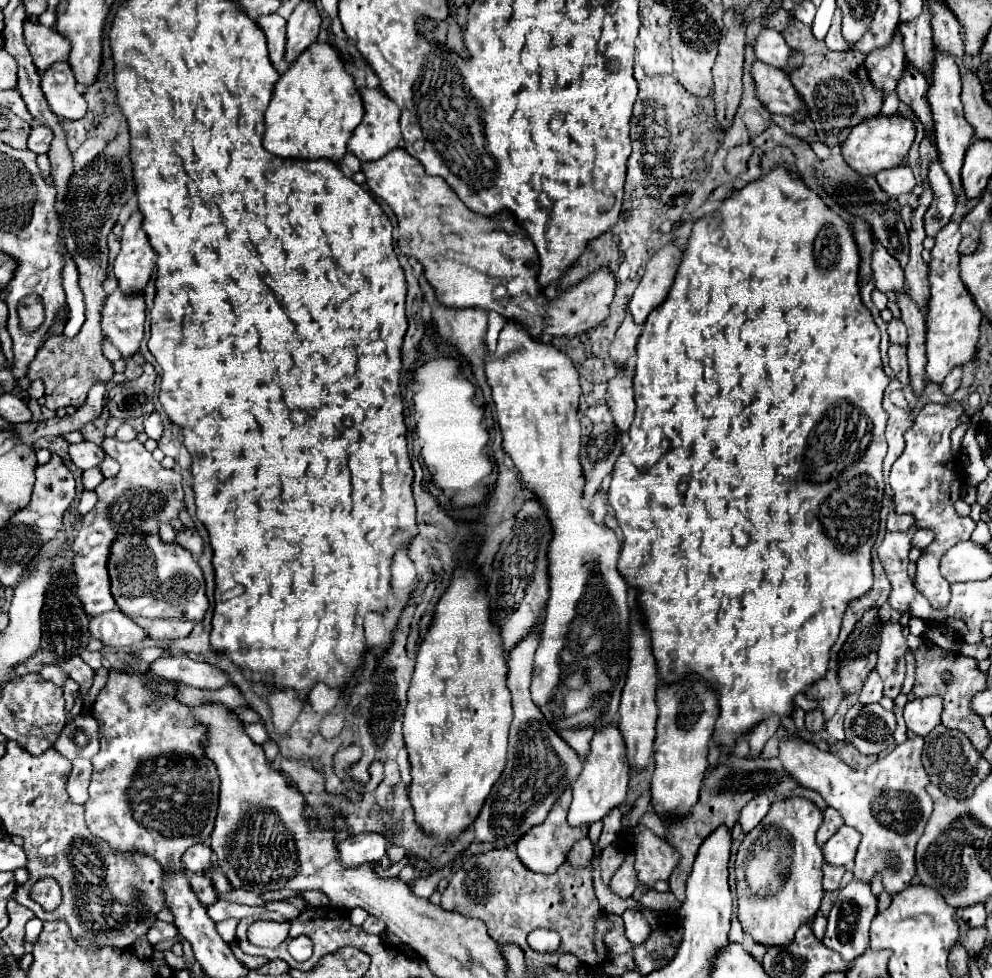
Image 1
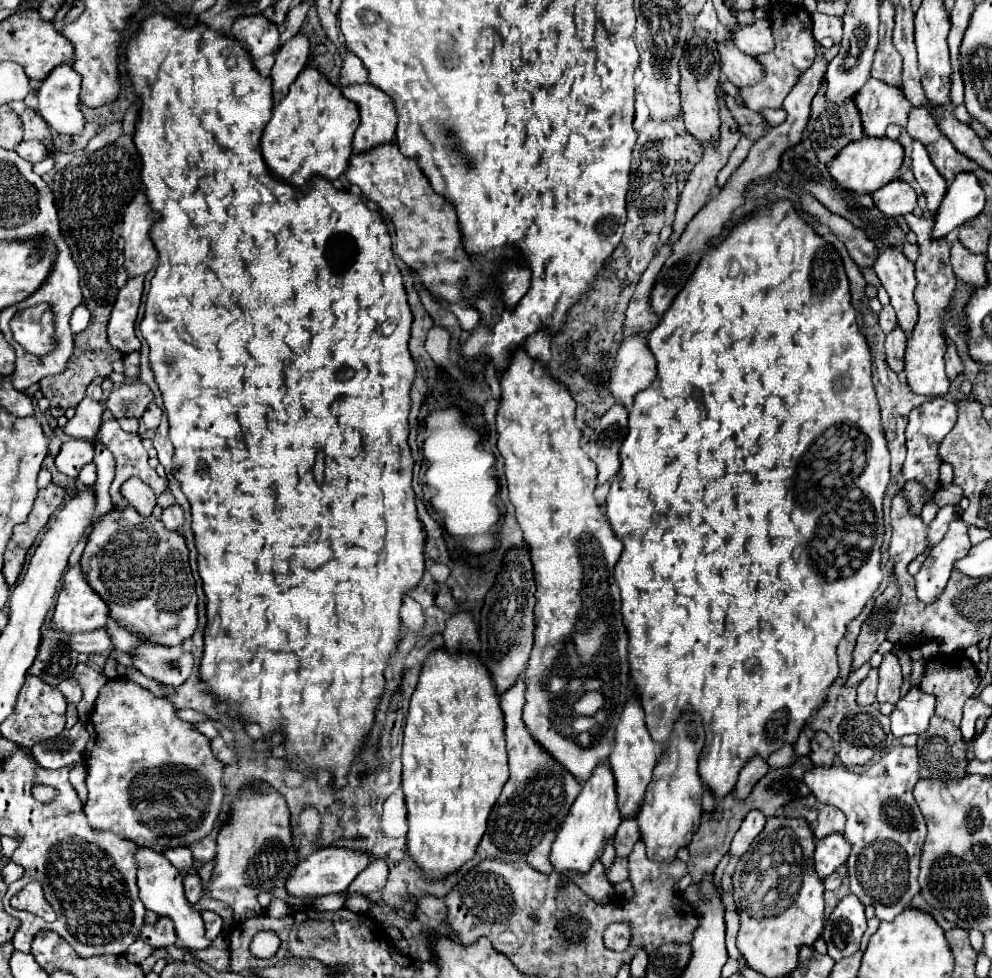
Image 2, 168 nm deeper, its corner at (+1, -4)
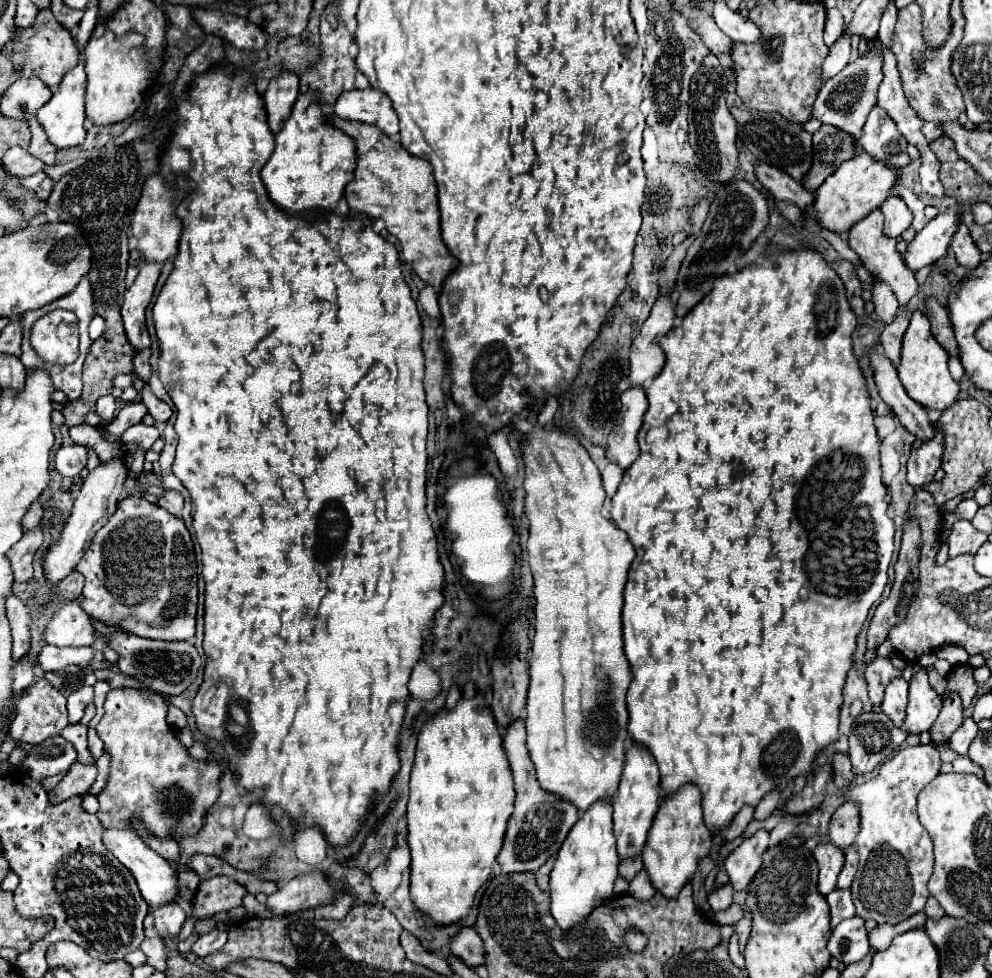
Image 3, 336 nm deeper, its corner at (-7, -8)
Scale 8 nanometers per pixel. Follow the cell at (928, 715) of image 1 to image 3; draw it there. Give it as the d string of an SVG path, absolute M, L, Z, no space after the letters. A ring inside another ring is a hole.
M919 670L909 682L909 704L907 720L901 730L921 734L931 728L941 710L941 696L929 686L927 670Z

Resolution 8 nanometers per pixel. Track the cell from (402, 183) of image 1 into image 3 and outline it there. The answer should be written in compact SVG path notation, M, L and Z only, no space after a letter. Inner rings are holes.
M331 116L331 126L339 128L355 140L355 178L345 188L345 200L351 208L351 214L367 216L369 220L385 220L385 228L401 244L405 262L413 266L413 270L423 282L431 284L439 292L447 274L457 266L457 260L449 254L441 238L437 184L429 164L421 158L407 154L403 146L399 146L399 142L393 142L391 138L381 134L377 126L345 122L337 116Z

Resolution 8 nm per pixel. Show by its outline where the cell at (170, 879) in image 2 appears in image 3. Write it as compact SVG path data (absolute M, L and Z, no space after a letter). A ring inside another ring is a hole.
M109 828L103 832L103 844L105 848L127 868L131 870L131 874L137 880L137 886L141 890L143 900L151 906L157 908L165 902L173 902L177 900L177 886L175 886L175 868L161 858L157 852L153 852L149 846L145 846L145 842L141 842L141 838L137 838L137 834L133 834L131 830L117 830L117 828Z

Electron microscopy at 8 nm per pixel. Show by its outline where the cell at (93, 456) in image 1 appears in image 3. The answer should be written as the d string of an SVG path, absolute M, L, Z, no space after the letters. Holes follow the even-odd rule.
M63 446L55 454L55 470L61 476L77 476L87 466L87 446Z

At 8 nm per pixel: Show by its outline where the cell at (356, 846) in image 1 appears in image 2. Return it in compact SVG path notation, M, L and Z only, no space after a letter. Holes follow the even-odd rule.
M327 846L321 850L315 850L309 858L305 858L303 862L299 862L299 866L295 868L293 876L287 880L285 888L289 894L293 896L325 896L325 894L337 894L343 892L355 878L359 872L363 872L373 860L371 852L359 852L359 850L351 850L351 848L339 848L339 846Z

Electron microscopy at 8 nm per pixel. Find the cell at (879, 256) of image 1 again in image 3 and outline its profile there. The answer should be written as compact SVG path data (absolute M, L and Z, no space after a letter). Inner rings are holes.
M755 162L755 176L777 200L789 200L797 204L801 210L805 210L805 206L813 202L813 192L805 190L797 180L789 178L789 174L785 174L775 166Z

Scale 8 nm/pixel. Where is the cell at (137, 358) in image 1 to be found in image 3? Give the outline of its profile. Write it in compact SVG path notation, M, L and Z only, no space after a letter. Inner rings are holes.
M143 348L143 350L137 350L135 358L133 358L133 364L135 364L135 372L137 376L147 382L151 378L151 366L149 366L149 356L151 356L151 350L149 348Z

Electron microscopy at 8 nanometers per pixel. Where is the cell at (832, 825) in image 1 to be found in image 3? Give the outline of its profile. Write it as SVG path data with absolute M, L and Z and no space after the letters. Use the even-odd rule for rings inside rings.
M845 802L841 808L837 808L829 824L831 844L845 850L855 842L857 832L859 832L859 808L855 802Z

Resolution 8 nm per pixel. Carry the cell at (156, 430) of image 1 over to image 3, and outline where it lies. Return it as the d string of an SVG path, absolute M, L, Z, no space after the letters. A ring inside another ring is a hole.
M145 386L143 388L143 392L141 392L141 402L145 404L145 408L149 410L149 414L157 420L157 422L167 422L169 418L171 418L171 408L163 402L163 400L159 400L153 392L151 392L151 388L149 386Z

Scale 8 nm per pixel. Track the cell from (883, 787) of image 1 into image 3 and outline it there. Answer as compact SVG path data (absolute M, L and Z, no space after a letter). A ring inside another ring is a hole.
M933 744L903 748L891 760L887 760L887 764L879 768L879 774L875 778L871 778L869 782L863 782L861 786L849 786L849 790L841 790L843 796L847 796L853 802L859 802L859 810L861 810L861 830L855 840L861 862L859 862L855 880L851 884L851 894L853 894L853 904L857 908L857 914L863 920L873 918L877 924L899 924L901 920L925 908L925 902L929 898L927 882L933 870L933 844L917 818L915 806L923 786L927 786L939 774L939 766L941 766L939 752Z

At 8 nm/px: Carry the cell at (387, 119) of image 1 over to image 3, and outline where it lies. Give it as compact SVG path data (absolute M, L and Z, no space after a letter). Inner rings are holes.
M365 88L365 90L343 92L337 98L333 110L343 120L355 120L355 122L377 126L387 136L395 136L399 132L397 114L387 94L381 90Z

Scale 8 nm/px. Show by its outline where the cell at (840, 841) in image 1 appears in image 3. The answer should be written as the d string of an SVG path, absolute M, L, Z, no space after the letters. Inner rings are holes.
M825 842L825 844L817 844L817 846L815 846L813 856L815 856L817 866L819 866L817 890L825 896L825 894L829 894L831 890L835 890L835 882L837 882L837 876L839 876L839 872L841 872L845 854L843 854L841 848Z

